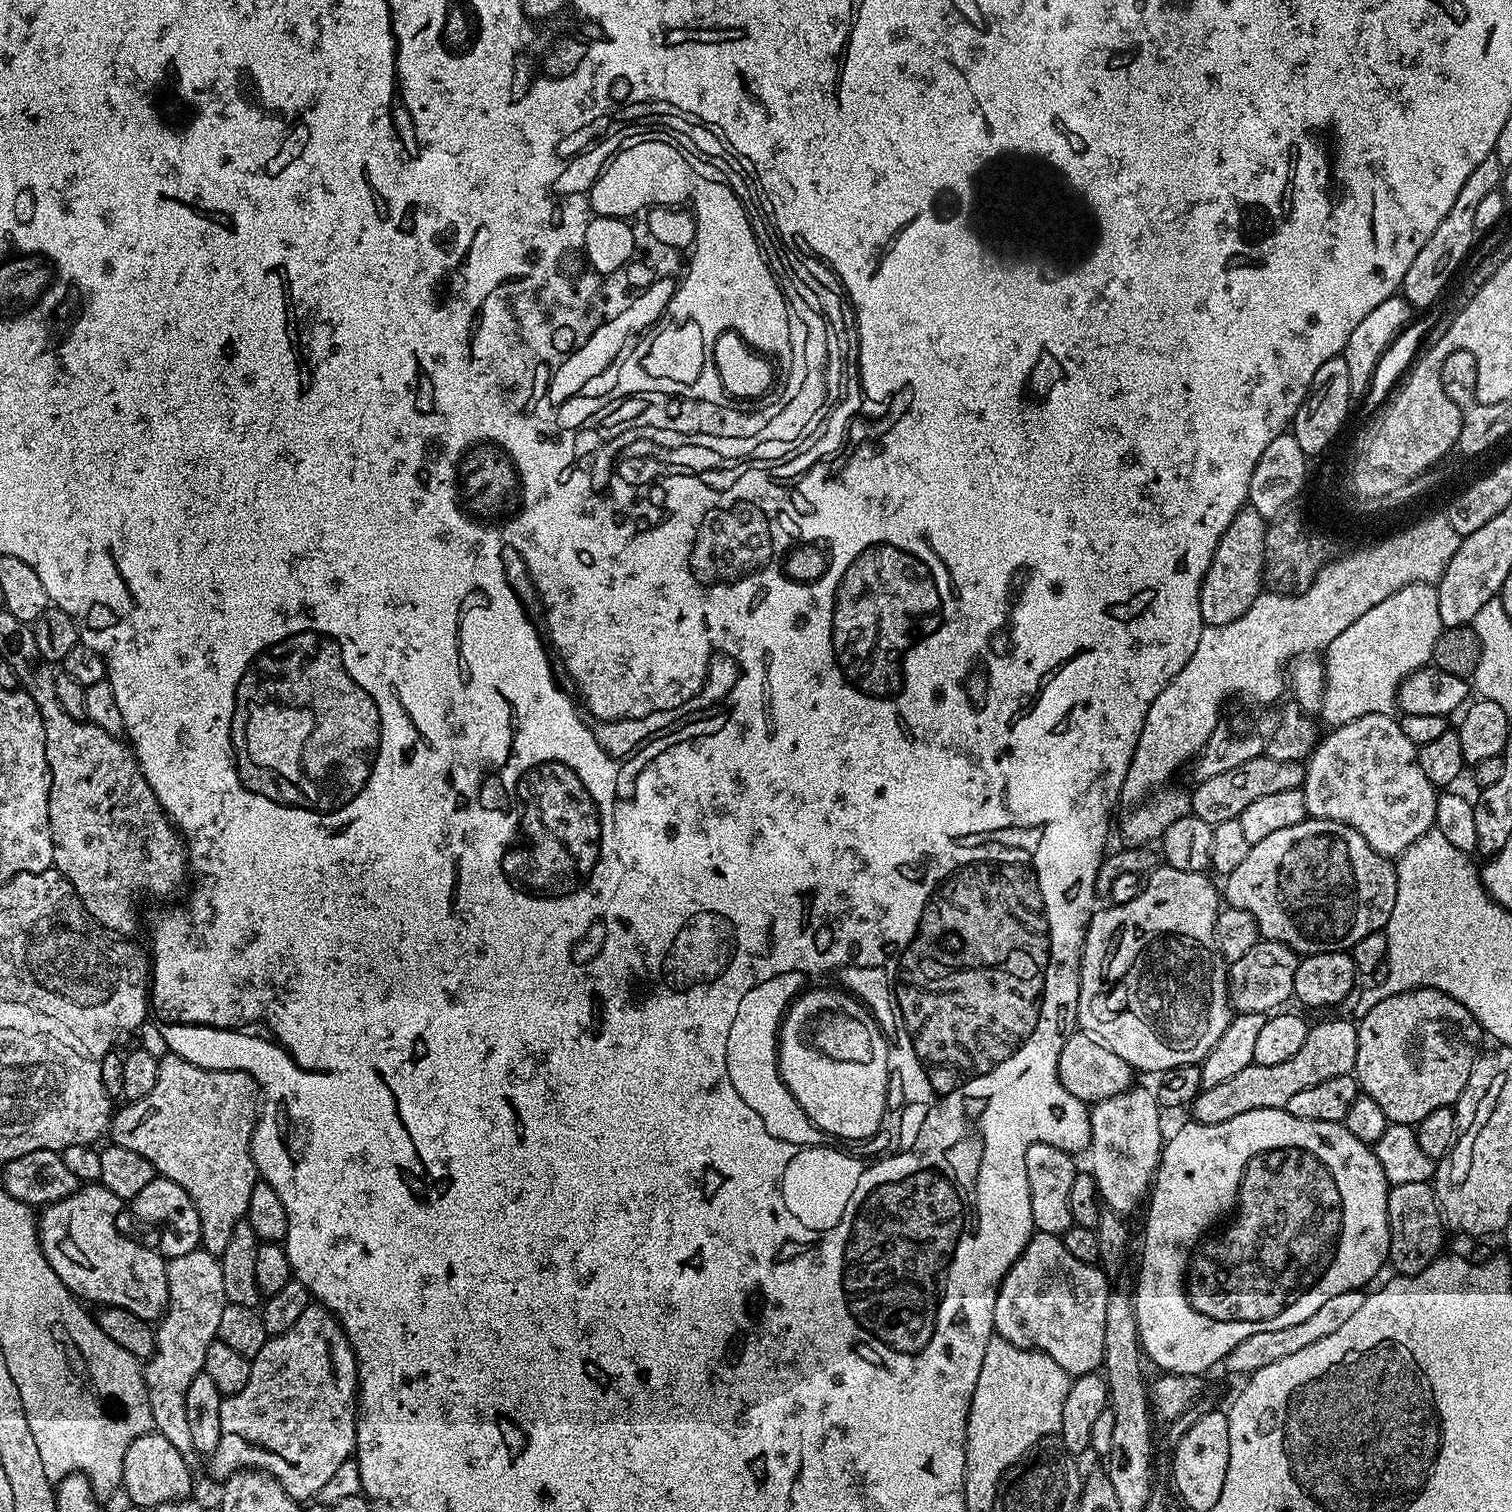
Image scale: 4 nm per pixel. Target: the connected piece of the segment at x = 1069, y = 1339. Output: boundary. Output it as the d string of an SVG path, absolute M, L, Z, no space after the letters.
M1036 1232L1028 1239L1028 1244L1022 1250L1020 1257L1014 1262L1014 1266L1010 1266L1010 1270L998 1290L998 1302L994 1302L995 1335L1001 1336L1003 1340L1008 1340L1020 1348L1034 1348L1038 1352L1045 1352L1047 1356L1054 1358L1054 1362L1058 1362L1058 1366L1062 1366L1062 1370L1066 1370L1068 1375L1073 1378L1096 1372L1104 1363L1104 1347L1106 1346L1106 1302L1108 1301L1110 1291L1110 1285L1108 1284L1110 1284L1110 1280L1109 1277L1105 1276L1104 1269L1094 1264L1078 1262L1078 1258L1073 1258L1070 1250L1066 1250L1066 1246L1061 1237L1051 1236L1045 1232Z

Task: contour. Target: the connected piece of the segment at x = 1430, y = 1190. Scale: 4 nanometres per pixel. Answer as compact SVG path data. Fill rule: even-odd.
M1411 1182L1402 1185L1393 1184L1388 1189L1388 1258L1387 1263L1392 1264L1392 1272L1401 1276L1416 1276L1433 1260L1441 1255L1440 1247L1445 1247L1446 1225L1440 1217L1440 1207L1436 1201L1436 1189L1431 1183Z

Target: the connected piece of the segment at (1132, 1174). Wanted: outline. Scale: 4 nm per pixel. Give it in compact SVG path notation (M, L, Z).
M1133 1086L1122 1094L1114 1094L1114 1098L1091 1105L1090 1171L1107 1211L1128 1218L1140 1203L1140 1207L1145 1203L1156 1167L1162 1159L1162 1145L1166 1139L1165 1133L1160 1133L1160 1115L1162 1109L1156 1103L1156 1094L1151 1087Z

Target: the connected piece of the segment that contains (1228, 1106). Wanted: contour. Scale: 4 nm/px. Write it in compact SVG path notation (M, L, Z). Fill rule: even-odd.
M1320 1020L1309 1027L1305 1044L1287 1062L1278 1062L1278 1066L1250 1064L1216 1086L1201 1087L1190 1105L1191 1119L1197 1124L1217 1124L1238 1118L1238 1114L1250 1114L1250 1110L1284 1109L1292 1095L1309 1086L1318 1086L1318 1082L1329 1078L1353 1075L1357 1058L1356 1024L1348 1020Z

